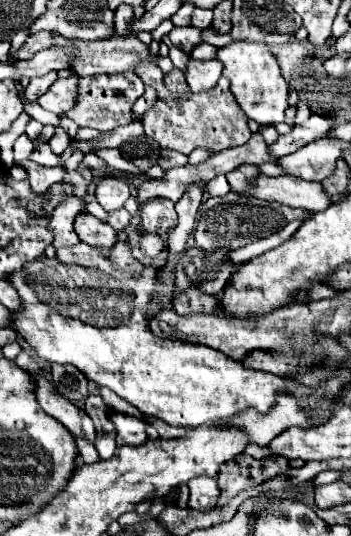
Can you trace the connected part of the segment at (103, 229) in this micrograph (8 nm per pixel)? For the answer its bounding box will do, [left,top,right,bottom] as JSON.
[75,212,115,250]

